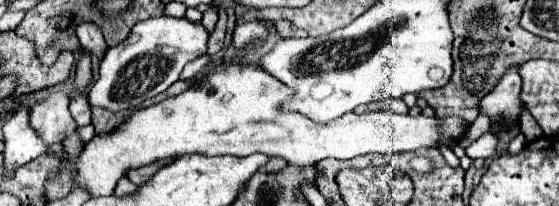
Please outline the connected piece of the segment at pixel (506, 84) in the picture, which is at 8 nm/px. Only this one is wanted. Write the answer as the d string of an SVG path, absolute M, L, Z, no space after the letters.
M510 67L502 79L498 81L498 85L482 99L480 103L480 113L486 115L508 115L504 121L500 121L502 127L506 125L514 125L514 121L510 117L520 117L520 109L522 109L522 99L520 99L520 75L518 75L518 67Z

